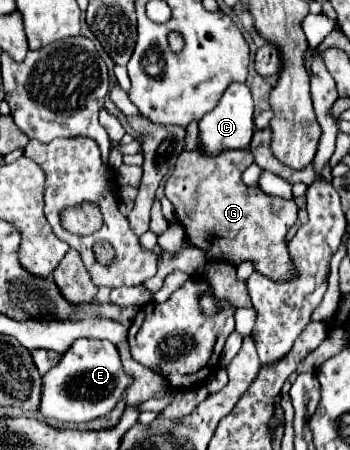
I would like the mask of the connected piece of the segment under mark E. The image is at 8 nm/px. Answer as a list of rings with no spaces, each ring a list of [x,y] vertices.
[[[76,339],[60,363],[44,375],[44,397],[40,403],[40,413],[46,419],[64,423],[88,423],[110,413],[130,385],[132,377],[124,373],[118,349],[110,341]]]

